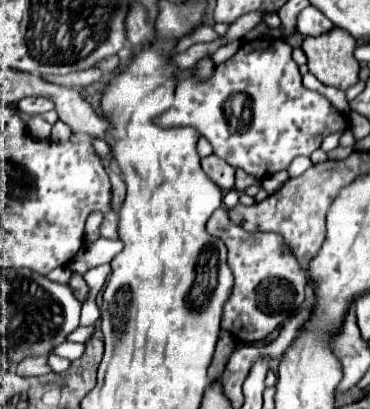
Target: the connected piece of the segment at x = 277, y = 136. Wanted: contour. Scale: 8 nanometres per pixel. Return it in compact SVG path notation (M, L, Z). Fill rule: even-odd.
M272 37L260 41L246 41L230 61L220 63L216 67L214 75L208 81L180 81L176 89L176 105L164 115L160 115L156 123L162 127L196 127L210 141L214 153L220 159L224 159L232 167L242 167L254 177L268 177L282 169L288 169L294 157L308 157L320 147L326 135L344 131L348 127L346 117L326 97L302 85L302 75L298 71L296 61L292 59L292 47L284 39Z

